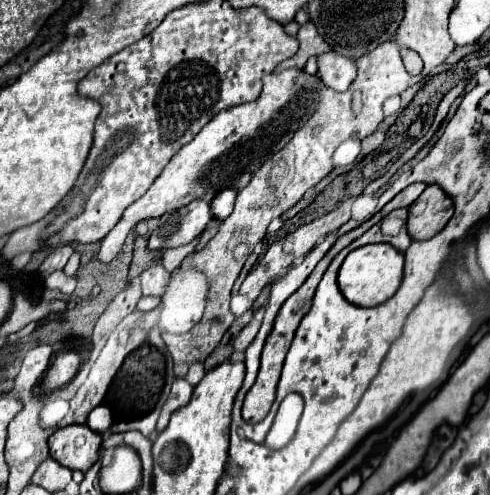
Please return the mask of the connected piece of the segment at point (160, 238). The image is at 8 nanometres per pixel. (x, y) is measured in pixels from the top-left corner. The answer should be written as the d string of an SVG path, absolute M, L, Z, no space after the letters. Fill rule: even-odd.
M196 199L172 213L162 217L162 225L150 233L150 249L168 249L180 247L196 239L206 223L212 219L210 205L204 199Z

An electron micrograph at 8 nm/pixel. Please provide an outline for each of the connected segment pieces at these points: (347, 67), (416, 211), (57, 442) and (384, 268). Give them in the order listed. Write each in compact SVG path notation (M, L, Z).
M324 53L318 57L318 77L326 87L346 91L356 77L356 65L338 53Z
M428 185L426 191L410 207L408 233L414 241L430 239L440 229L446 227L452 215L454 215L452 199L438 185Z
M68 425L52 433L50 457L72 471L88 471L98 461L102 433L92 431L88 425Z
M364 245L360 249L354 249L348 253L348 257L342 263L342 269L338 273L338 285L344 297L362 307L374 307L384 301L388 301L400 287L404 275L404 253L400 253L392 245Z

